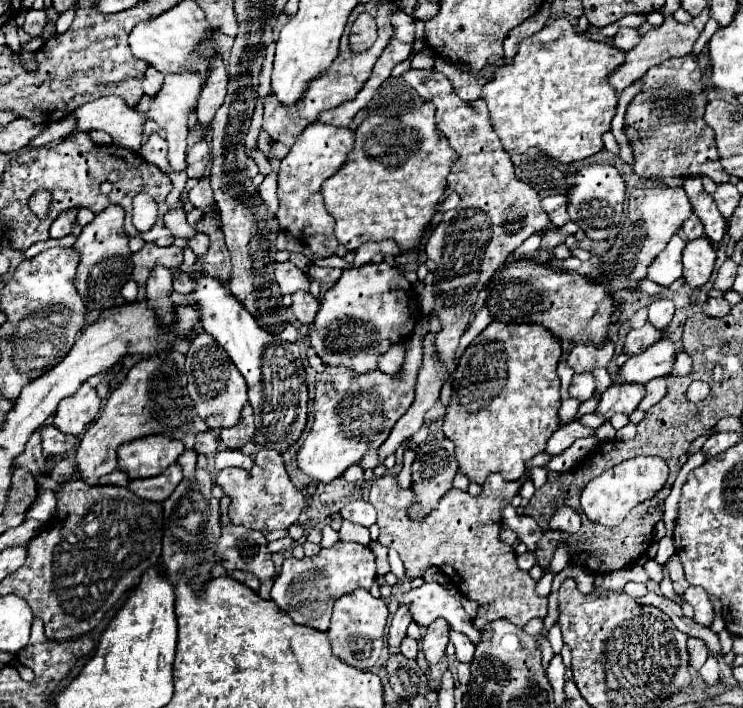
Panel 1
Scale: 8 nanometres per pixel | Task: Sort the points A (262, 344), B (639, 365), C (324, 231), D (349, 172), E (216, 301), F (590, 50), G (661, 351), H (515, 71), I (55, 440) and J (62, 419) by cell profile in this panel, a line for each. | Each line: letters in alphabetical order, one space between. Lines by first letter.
A E
B G
C
D
F H
I
J

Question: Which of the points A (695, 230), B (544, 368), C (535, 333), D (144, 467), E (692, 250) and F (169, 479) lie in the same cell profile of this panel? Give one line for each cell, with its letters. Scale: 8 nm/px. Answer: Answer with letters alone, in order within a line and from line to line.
A
B C
D
E
F

